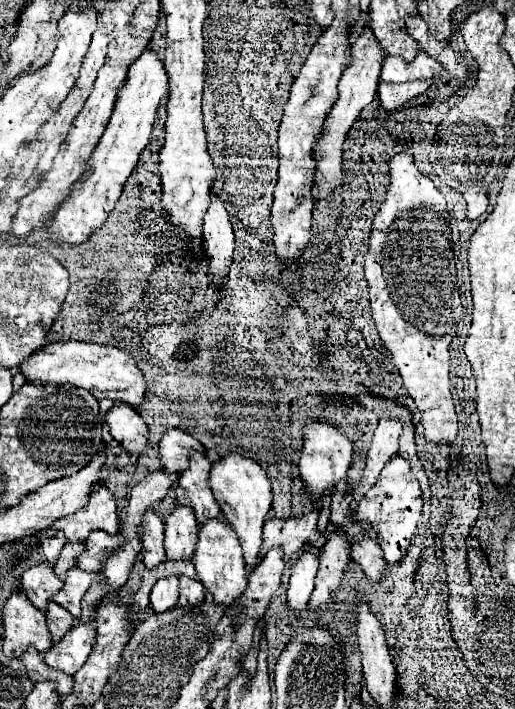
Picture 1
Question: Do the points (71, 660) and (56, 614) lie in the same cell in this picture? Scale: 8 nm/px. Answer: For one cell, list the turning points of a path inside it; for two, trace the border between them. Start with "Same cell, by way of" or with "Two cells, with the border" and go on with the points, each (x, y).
Two cells, with the border (53, 644), (60, 642), (61, 638), (64, 638), (64, 635), (76, 623)

